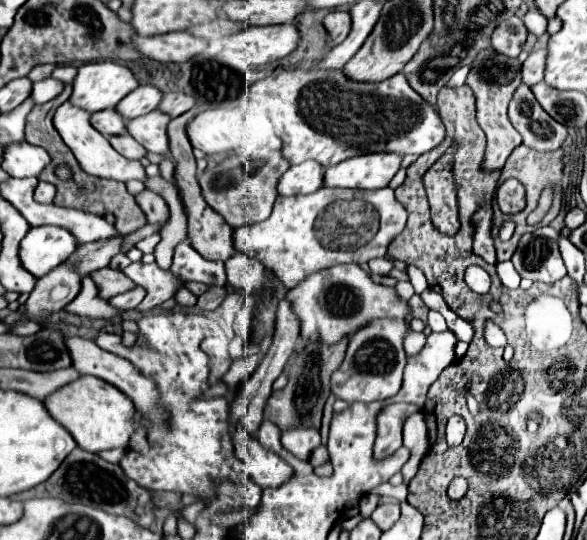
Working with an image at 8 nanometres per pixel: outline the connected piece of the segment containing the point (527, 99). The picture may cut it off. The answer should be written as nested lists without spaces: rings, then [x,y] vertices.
[[[526,84],[516,90],[508,106],[508,116],[512,126],[522,134],[522,144],[538,152],[560,148],[568,134],[566,126],[562,126],[546,110],[542,110]]]

